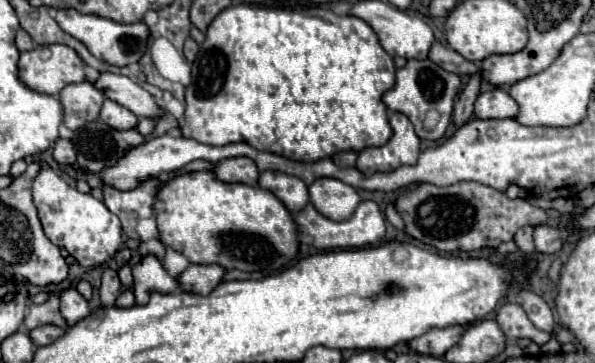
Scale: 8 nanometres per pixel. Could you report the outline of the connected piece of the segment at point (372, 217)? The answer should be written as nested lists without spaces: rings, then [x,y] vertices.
[[[362,201],[348,221],[326,219],[312,207],[312,203],[308,203],[308,207],[304,207],[304,211],[300,211],[300,215],[294,215],[294,221],[304,235],[312,237],[312,245],[316,249],[360,249],[364,245],[380,243],[386,235],[384,213],[378,207],[378,203],[374,203],[374,201]]]

